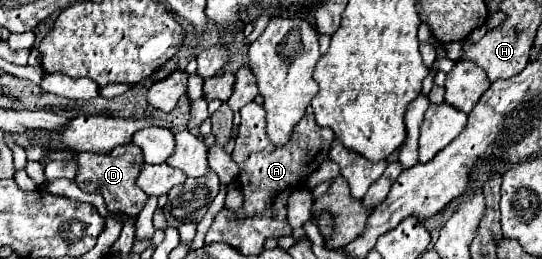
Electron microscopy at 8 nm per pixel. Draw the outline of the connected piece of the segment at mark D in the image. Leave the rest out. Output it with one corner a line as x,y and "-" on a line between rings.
134,143
130,145
124,145
124,147
116,147
112,153
108,155
96,155
96,153
76,153
78,157
78,187
86,193
100,193
106,201
106,207
108,211
112,213
126,213
126,215
132,215
136,217
148,195
140,191
140,187
136,185
136,179
138,179
138,171
142,169
142,149

